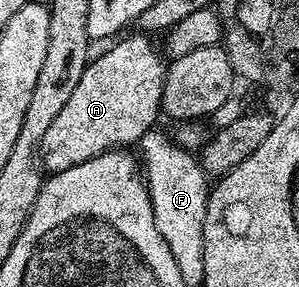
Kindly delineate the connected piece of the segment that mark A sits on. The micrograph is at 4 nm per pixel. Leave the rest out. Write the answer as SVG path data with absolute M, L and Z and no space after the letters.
M137 35L111 43L107 52L97 53L87 64L72 98L56 114L42 139L40 159L47 173L72 170L72 166L80 166L93 156L137 145L141 136L158 124L168 64L149 35Z

